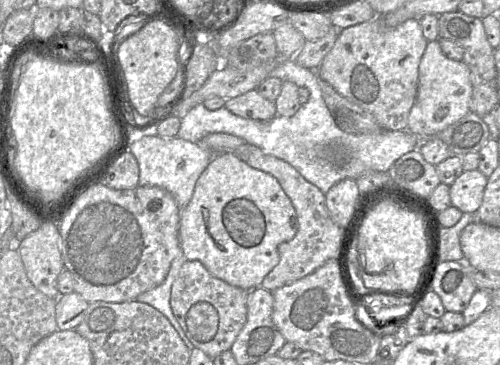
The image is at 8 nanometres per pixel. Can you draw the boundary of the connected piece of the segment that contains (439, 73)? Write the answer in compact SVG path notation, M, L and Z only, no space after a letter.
M429 41L419 65L418 93L412 106L407 128L420 137L420 143L462 119L470 112L472 83L470 70L463 61L449 59L439 41Z

